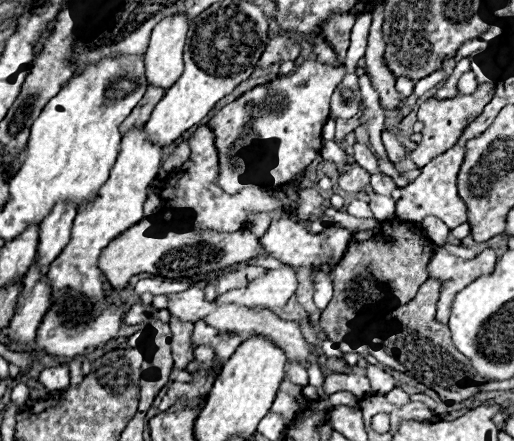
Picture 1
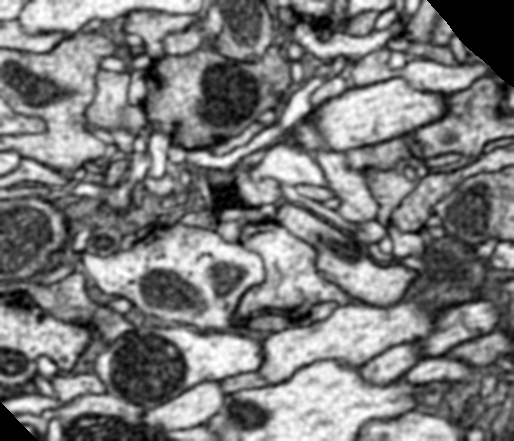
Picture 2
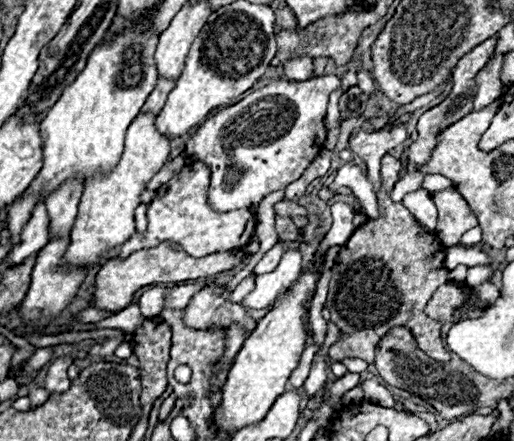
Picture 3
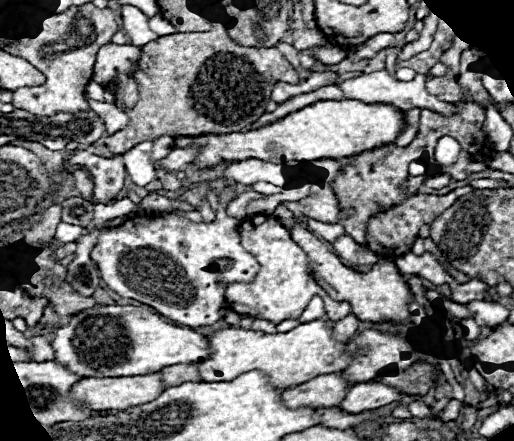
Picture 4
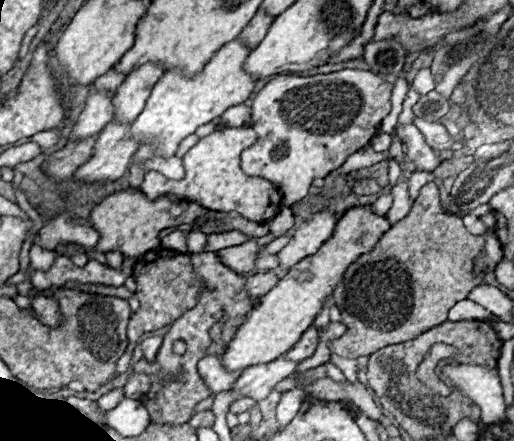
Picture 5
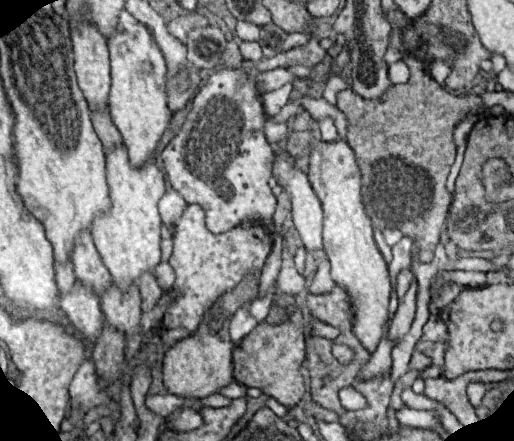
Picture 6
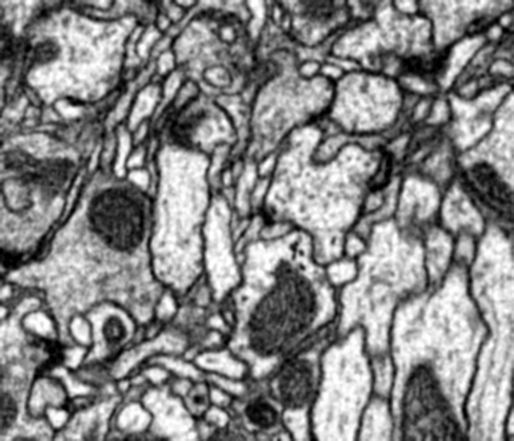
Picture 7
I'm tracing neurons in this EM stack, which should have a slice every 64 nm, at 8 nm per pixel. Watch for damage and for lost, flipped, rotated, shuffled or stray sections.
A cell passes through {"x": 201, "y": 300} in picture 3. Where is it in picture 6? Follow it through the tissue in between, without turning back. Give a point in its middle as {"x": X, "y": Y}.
{"x": 289, "y": 282}

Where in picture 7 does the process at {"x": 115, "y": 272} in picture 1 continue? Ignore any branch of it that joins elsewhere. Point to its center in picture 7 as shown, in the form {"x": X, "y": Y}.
{"x": 366, "y": 103}

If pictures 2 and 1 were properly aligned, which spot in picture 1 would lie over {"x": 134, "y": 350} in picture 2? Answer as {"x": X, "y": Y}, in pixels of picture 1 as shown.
{"x": 250, "y": 42}

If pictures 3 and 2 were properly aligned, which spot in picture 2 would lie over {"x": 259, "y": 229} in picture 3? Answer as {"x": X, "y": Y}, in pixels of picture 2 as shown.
{"x": 255, "y": 219}

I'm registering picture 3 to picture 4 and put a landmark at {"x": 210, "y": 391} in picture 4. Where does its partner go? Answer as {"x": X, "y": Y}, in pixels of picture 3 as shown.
{"x": 133, "y": 101}

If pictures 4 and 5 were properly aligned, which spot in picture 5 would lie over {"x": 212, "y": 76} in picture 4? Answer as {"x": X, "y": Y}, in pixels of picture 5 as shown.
{"x": 395, "y": 298}

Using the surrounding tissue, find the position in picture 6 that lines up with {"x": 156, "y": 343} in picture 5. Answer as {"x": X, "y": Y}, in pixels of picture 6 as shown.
{"x": 311, "y": 405}

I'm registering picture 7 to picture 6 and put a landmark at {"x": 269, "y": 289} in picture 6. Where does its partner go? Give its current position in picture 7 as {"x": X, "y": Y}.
{"x": 273, "y": 160}

